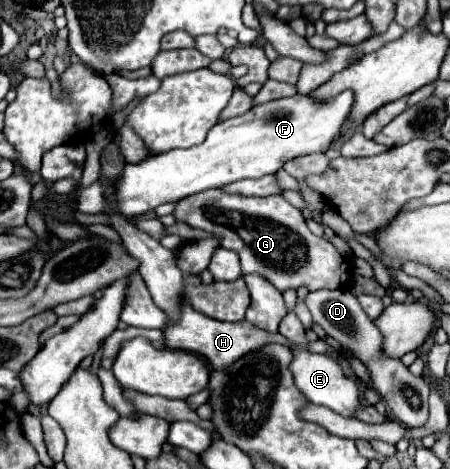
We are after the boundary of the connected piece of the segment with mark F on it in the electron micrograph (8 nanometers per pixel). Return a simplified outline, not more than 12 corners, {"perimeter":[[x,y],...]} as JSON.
{"perimeter":[[352,90],[216,124],[198,146],[126,164],[120,212],[274,174],[326,152]]}

